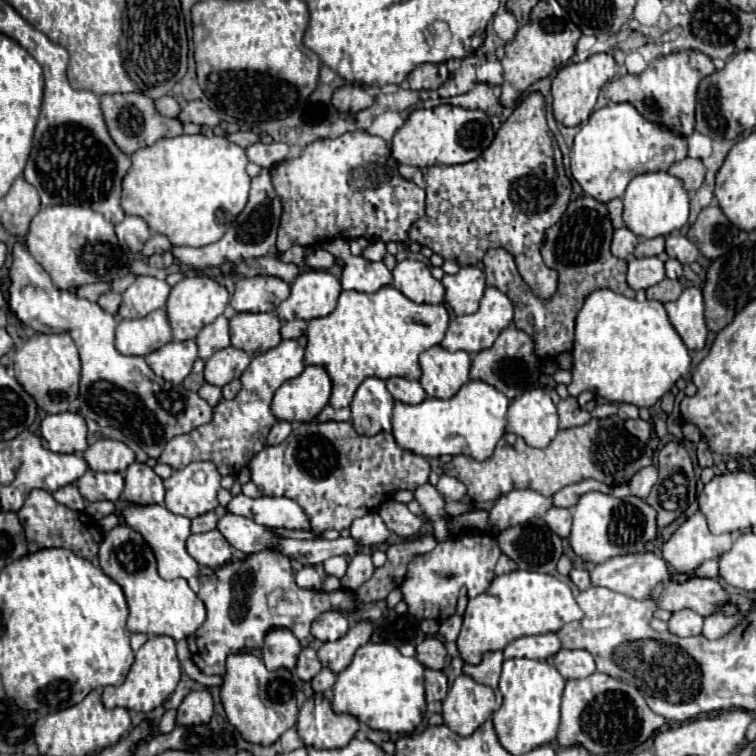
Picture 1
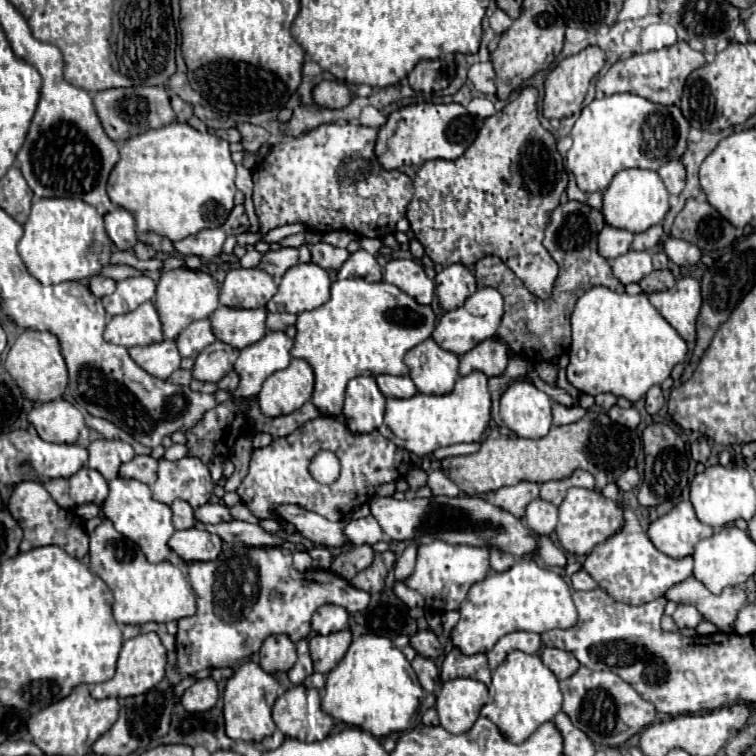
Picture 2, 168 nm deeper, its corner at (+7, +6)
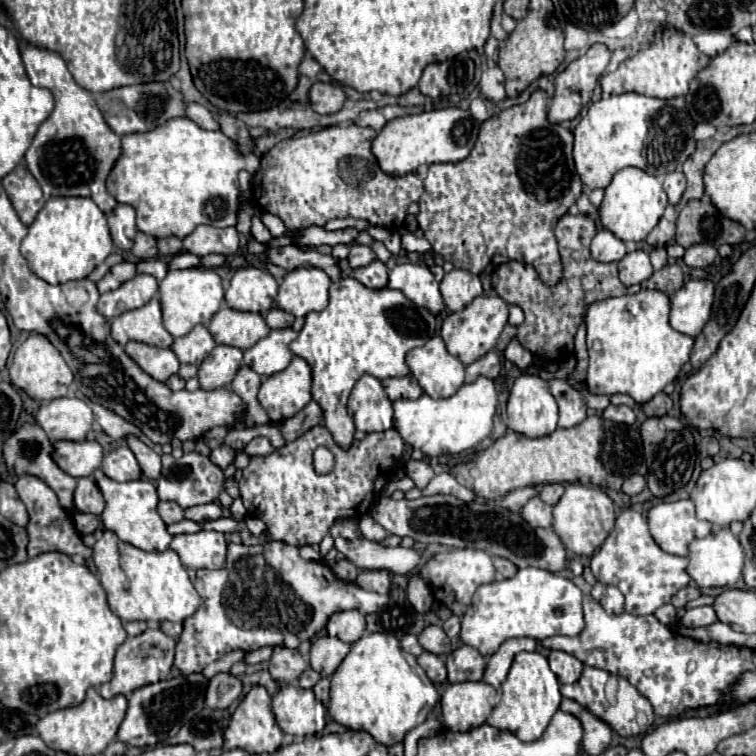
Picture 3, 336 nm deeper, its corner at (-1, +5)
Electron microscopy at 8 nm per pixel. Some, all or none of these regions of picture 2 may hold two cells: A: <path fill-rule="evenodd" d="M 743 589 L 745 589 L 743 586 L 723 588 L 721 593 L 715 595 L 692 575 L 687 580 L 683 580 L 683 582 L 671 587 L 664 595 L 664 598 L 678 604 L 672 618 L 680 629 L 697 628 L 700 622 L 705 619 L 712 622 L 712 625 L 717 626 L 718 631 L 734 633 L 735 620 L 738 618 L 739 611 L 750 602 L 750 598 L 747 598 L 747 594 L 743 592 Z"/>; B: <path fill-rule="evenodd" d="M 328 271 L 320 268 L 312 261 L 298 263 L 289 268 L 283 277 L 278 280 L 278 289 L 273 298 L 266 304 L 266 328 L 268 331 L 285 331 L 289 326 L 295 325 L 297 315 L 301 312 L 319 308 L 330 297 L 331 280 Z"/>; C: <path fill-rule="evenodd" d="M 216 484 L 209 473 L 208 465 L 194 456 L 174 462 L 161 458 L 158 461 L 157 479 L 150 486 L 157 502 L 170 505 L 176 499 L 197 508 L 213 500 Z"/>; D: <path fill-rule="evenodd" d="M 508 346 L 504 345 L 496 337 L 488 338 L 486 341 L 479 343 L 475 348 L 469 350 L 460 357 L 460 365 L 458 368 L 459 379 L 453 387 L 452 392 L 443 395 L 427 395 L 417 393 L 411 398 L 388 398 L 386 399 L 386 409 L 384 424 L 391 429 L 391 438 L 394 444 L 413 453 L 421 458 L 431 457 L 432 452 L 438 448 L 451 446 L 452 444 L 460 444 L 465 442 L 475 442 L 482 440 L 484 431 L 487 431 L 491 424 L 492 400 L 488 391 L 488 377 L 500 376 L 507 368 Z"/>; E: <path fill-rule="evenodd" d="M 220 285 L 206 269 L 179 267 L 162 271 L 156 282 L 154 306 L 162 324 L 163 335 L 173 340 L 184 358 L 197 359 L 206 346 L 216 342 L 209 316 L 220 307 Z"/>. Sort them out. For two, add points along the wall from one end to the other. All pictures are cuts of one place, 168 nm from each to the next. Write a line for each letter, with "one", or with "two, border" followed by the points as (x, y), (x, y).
A: two, border (678, 605), (680, 603), (692, 605), (703, 618)
B: two, border (268, 312), (286, 311), (296, 315)
C: one
D: two, border (488, 376), (474, 370), (460, 377)
E: two, border (207, 318), (193, 320), (173, 340)

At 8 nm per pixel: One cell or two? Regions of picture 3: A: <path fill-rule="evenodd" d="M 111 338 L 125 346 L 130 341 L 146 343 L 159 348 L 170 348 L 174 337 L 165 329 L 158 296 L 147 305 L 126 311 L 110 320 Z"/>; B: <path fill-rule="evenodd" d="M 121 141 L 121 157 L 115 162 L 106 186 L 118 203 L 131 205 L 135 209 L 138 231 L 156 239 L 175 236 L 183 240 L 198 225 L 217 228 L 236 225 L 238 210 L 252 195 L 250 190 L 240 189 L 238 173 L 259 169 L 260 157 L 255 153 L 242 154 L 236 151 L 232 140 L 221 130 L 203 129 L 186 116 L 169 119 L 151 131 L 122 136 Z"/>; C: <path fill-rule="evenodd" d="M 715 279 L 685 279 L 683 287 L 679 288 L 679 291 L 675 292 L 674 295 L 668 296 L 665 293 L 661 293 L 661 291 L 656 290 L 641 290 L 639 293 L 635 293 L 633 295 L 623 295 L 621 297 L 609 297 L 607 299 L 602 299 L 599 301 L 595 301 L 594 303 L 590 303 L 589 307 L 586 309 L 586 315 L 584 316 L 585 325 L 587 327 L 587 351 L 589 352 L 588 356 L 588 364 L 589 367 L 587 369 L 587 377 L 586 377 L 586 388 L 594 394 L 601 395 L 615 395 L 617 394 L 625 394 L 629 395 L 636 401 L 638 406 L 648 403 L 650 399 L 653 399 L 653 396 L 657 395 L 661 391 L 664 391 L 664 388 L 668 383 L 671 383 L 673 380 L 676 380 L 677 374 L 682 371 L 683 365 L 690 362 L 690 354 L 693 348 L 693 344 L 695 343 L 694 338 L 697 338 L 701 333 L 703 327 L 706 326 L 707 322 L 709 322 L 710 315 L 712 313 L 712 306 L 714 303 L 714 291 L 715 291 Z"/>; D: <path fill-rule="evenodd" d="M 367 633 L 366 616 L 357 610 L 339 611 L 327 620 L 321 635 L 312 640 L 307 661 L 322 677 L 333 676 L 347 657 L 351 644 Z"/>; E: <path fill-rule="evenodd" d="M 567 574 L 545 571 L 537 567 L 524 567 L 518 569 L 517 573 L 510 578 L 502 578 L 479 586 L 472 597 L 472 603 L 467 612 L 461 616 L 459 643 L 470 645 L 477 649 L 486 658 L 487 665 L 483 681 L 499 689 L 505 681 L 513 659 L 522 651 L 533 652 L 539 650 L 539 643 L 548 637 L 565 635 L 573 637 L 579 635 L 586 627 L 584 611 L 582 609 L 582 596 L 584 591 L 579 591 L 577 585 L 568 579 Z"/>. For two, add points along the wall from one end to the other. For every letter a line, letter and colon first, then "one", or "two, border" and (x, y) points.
A: one
B: one
C: two, border (670, 296), (668, 322), (677, 330), (693, 338)
D: two, border (323, 632), (337, 638), (350, 644)
E: two, border (539, 642), (530, 636), (507, 638), (486, 658)

